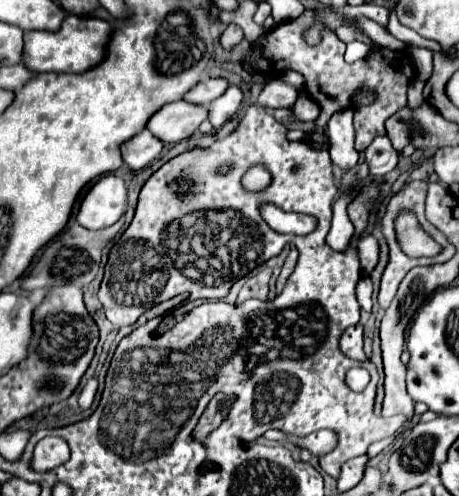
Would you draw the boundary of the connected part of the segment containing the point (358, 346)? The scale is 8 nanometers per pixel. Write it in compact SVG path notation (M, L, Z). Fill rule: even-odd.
M353 325L347 327L339 339L339 347L343 351L343 355L351 357L351 359L365 359L363 355L363 327Z

